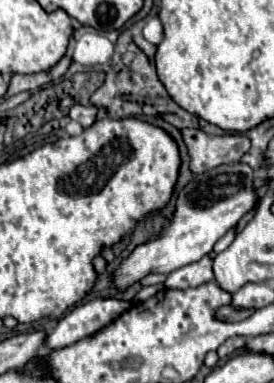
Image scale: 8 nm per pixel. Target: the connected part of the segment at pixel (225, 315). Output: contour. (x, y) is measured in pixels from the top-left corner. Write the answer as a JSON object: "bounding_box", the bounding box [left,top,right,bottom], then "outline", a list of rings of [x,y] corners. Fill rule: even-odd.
{"bounding_box":[216,304,254,322],"outline":[[[232,304],[222,306],[222,308],[218,308],[218,312],[216,312],[216,316],[218,316],[220,320],[224,320],[224,322],[240,322],[240,320],[248,318],[250,314],[254,314],[254,308],[234,308]]]}

